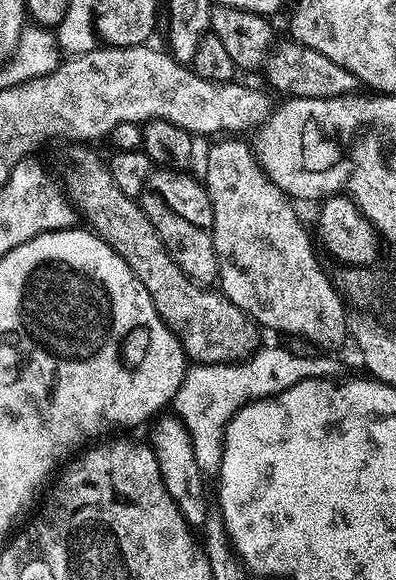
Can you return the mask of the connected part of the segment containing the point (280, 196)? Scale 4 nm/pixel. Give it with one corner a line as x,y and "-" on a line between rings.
223,139
225,141
213,146
207,153
207,167
203,183
208,191
213,207
213,246
215,247
217,257
217,270
220,292
224,294
229,301
239,307
247,314
260,328
265,327
295,335
297,337
306,337
313,345
341,345
345,341
347,333
347,319
345,317
345,304
342,294
337,291
332,278
323,271
319,265
309,235
303,227
288,194
282,192
280,188
261,170
260,162
257,160
252,148
249,148
241,142
241,139

